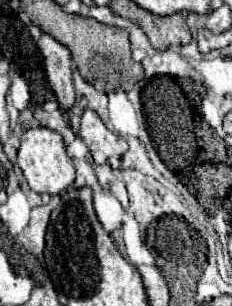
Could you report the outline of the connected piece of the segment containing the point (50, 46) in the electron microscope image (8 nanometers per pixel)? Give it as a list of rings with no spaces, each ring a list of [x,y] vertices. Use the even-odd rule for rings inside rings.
[[[47,33],[41,35],[37,45],[39,45],[43,59],[45,59],[47,81],[51,85],[51,89],[55,91],[59,109],[63,111],[63,115],[69,123],[71,107],[75,103],[75,89],[73,89],[73,79],[71,79],[71,53],[65,45],[55,41]]]

